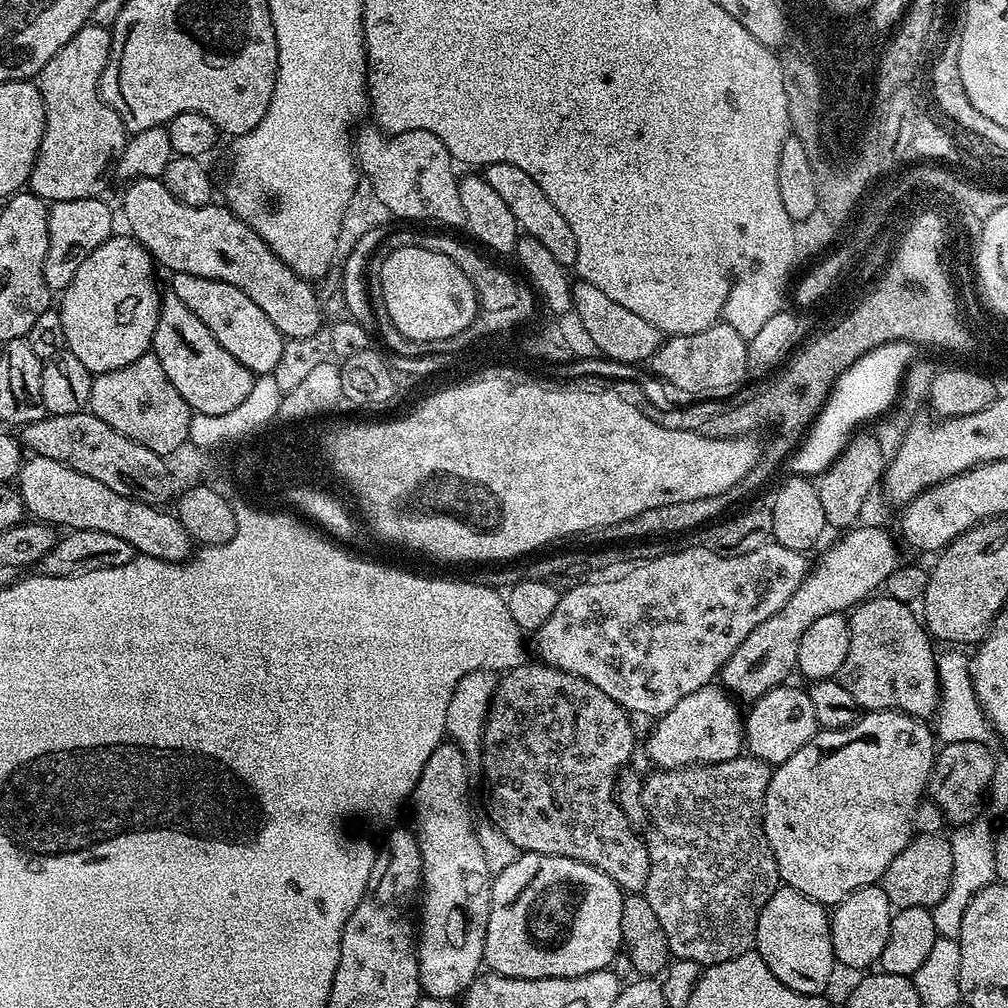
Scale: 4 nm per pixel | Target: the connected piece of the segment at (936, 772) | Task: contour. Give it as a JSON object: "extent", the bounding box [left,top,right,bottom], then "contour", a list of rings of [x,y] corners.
{"extent":[927,742,996,826],"contour":[[[954,742],[944,744],[937,751],[932,764],[932,776],[928,780],[927,795],[942,810],[945,821],[952,826],[972,823],[986,808],[986,797],[992,787],[992,775],[996,758],[993,749],[978,742]]]}

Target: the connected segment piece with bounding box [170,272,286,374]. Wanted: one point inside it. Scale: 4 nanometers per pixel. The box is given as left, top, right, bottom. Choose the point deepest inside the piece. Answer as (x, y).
(239, 324)

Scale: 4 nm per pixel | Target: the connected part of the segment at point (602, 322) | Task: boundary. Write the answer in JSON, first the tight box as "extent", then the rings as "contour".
{"extent":[572,279,666,365],"contour":[[[577,279],[572,285],[572,306],[574,312],[582,320],[593,343],[595,351],[606,360],[616,360],[618,363],[643,365],[651,361],[660,345],[664,343],[666,336],[654,322],[646,322],[638,314],[626,310],[626,306],[618,306],[598,286],[590,286],[590,282]]]}

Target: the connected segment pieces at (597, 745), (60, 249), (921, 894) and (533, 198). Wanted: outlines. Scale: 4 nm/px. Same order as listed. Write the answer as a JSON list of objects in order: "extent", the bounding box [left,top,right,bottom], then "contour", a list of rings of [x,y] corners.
[{"extent":[482,662,652,893],"contour":[[[526,662],[517,668],[503,673],[497,679],[496,692],[492,696],[492,703],[488,706],[488,714],[484,722],[484,747],[482,749],[482,765],[484,764],[484,776],[488,779],[488,812],[492,815],[491,823],[510,838],[512,845],[521,853],[537,852],[547,856],[561,856],[562,858],[574,858],[578,862],[586,862],[602,874],[606,874],[625,893],[643,893],[648,884],[648,875],[652,873],[652,863],[648,857],[648,845],[645,837],[626,818],[626,814],[620,809],[620,802],[616,799],[616,781],[622,769],[629,763],[632,751],[636,748],[636,736],[632,733],[632,724],[629,713],[610,694],[602,694],[594,682],[586,682],[578,674],[572,674],[566,670],[558,670],[554,666],[543,662]]]},{"extent":[44,196,113,293],"contour":[[[91,196],[77,200],[55,201],[48,209],[48,253],[44,263],[46,286],[51,288],[53,293],[63,293],[64,289],[70,286],[70,278],[78,274],[78,266],[82,266],[82,262],[86,262],[86,258],[90,258],[90,254],[98,250],[98,246],[102,246],[102,242],[106,242],[113,232],[112,208],[104,201],[104,198]]]},{"extent":[882,834,954,909],"contour":[[[916,834],[904,847],[902,854],[898,854],[898,858],[886,866],[882,887],[886,898],[890,898],[893,909],[910,906],[933,909],[938,902],[942,902],[942,898],[946,898],[946,890],[950,890],[950,878],[953,875],[954,850],[951,839],[944,834]]]},{"extent":[482,162,578,269],"contour":[[[498,162],[497,164],[487,165],[483,169],[482,175],[490,186],[501,196],[502,202],[510,206],[510,214],[514,214],[516,225],[525,236],[538,238],[550,254],[554,254],[554,259],[561,264],[563,268],[571,269],[578,258],[578,241],[574,239],[574,230],[570,230],[570,222],[562,218],[561,212],[554,207],[554,202],[542,194],[542,186],[526,174],[526,170],[518,170],[518,166],[510,166],[510,162]]]}]

